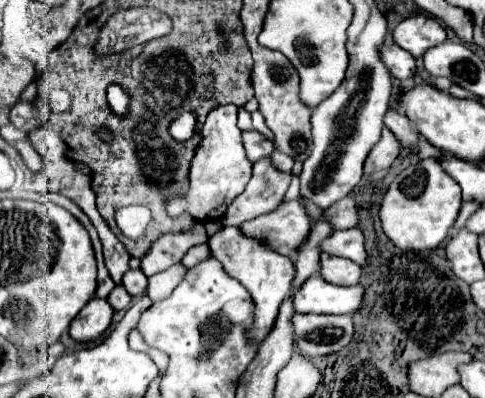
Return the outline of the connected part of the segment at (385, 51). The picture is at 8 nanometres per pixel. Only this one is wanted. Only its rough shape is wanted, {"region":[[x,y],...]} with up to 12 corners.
{"region":[[397,44],[383,46],[381,58],[399,80],[417,74],[417,60]]}

